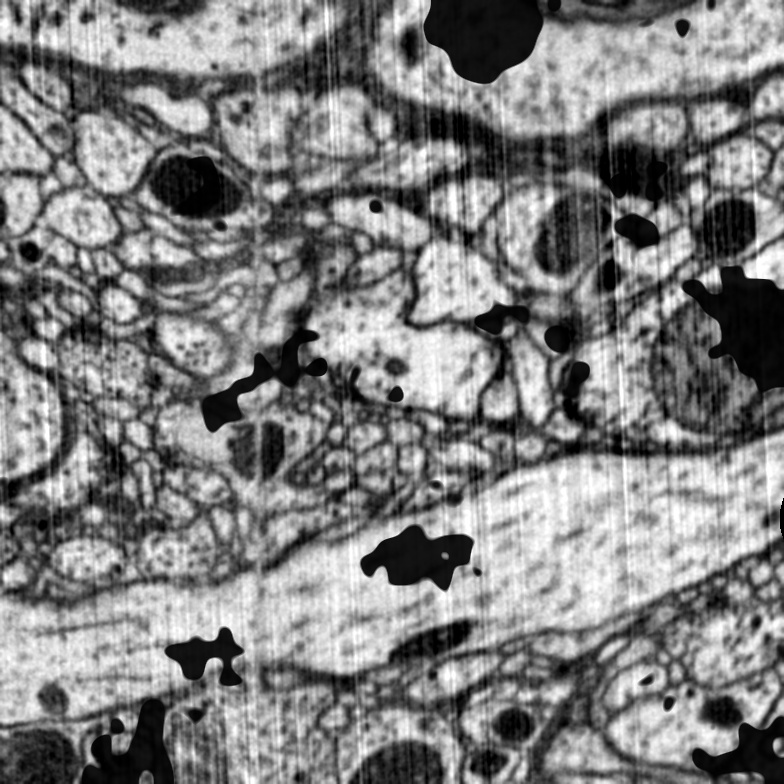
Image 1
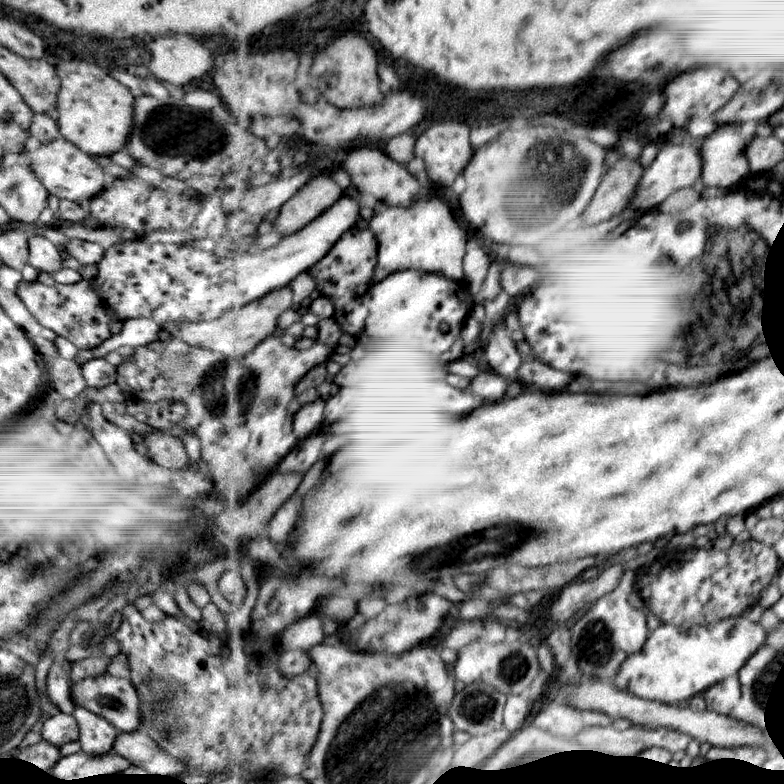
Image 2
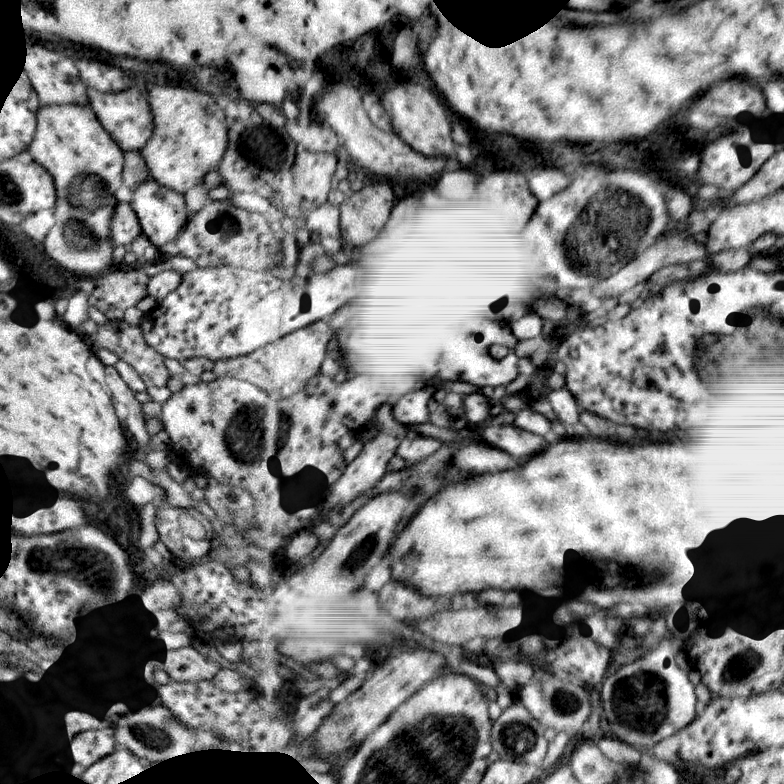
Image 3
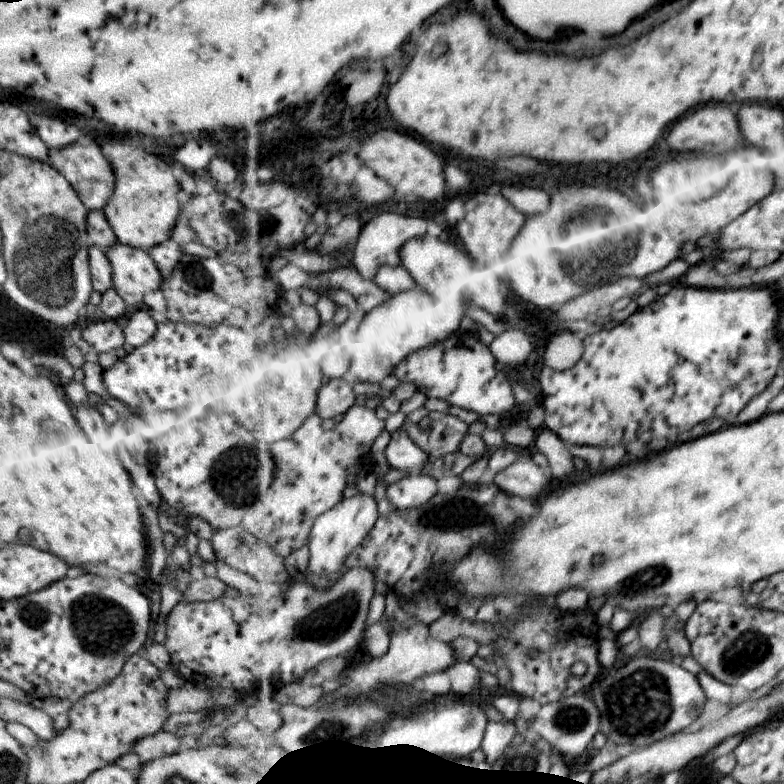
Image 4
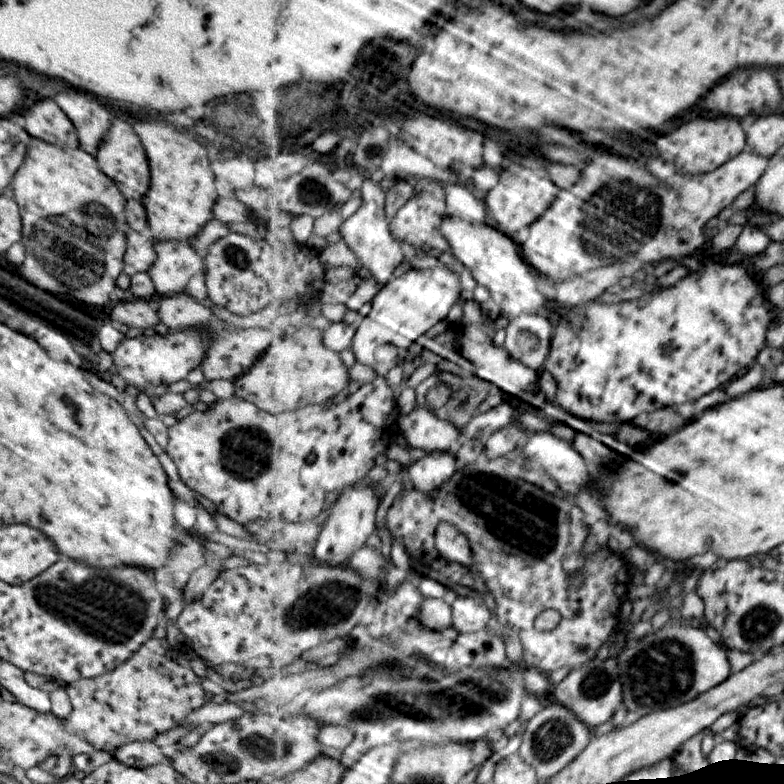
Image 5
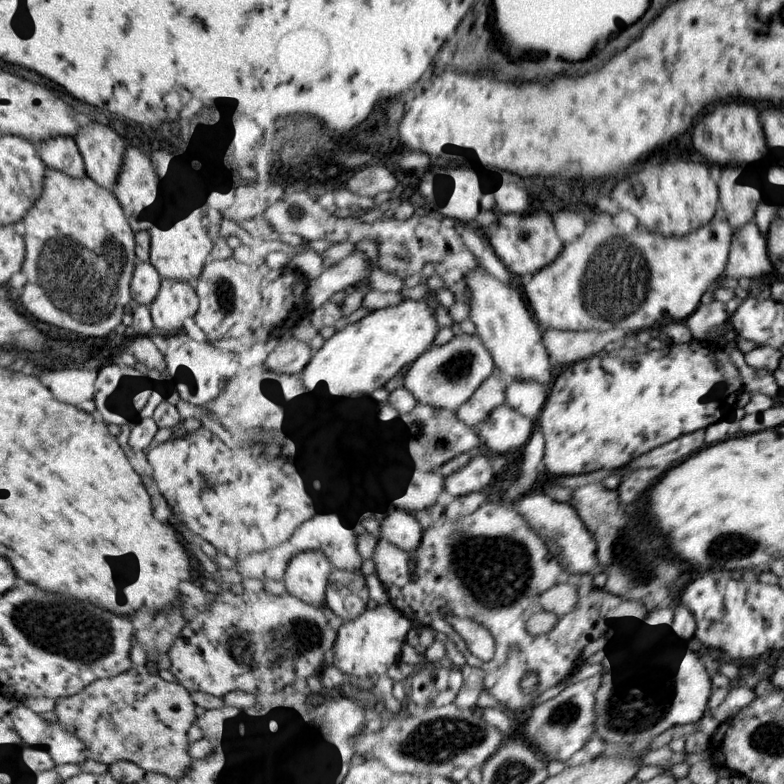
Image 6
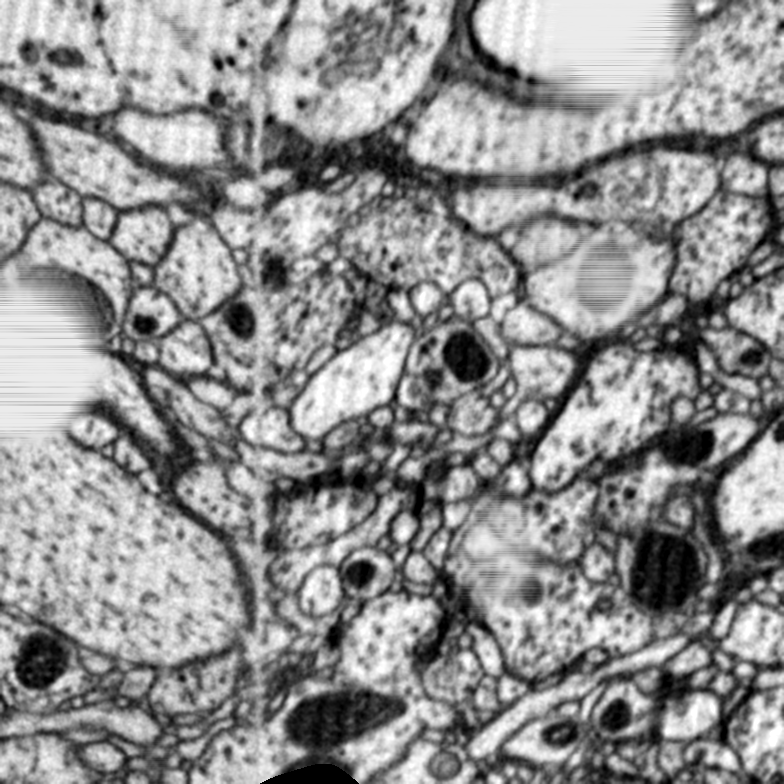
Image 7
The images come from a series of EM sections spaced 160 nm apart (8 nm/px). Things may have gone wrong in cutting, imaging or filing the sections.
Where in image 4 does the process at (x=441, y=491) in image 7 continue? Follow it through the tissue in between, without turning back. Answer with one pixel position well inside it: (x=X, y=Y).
(x=403, y=453)

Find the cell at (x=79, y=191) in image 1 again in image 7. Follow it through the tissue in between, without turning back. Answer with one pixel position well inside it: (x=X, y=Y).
(x=185, y=353)

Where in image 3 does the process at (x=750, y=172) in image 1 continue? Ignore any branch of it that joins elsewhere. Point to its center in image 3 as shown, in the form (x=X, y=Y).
(x=731, y=162)

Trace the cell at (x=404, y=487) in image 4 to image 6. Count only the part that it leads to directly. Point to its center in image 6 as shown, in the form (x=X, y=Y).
(x=402, y=529)

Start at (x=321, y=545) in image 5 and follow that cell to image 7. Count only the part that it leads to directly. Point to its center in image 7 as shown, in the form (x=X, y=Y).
(x=324, y=592)

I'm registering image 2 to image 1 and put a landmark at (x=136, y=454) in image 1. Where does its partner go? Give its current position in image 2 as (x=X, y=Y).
(x=102, y=385)

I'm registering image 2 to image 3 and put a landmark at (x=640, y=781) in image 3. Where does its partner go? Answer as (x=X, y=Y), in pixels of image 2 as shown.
(x=605, y=725)

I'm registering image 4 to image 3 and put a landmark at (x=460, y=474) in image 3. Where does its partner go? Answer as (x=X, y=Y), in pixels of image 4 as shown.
(x=445, y=515)

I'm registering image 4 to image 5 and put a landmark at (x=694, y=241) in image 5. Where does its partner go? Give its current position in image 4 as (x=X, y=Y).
(x=684, y=272)

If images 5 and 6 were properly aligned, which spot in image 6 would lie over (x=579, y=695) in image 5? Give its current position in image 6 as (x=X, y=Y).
(x=534, y=731)

